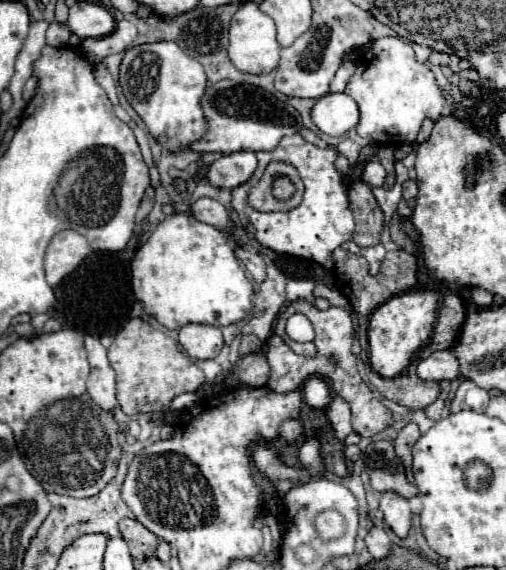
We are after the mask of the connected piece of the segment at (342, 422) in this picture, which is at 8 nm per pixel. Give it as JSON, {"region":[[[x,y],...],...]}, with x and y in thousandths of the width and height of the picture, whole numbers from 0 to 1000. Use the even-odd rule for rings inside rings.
{"region":[[[658,691],[658,702],[646,716],[646,733],[650,733],[650,740],[654,740],[654,747],[658,747],[670,772],[682,772],[698,758],[698,751],[694,751],[694,719],[690,719],[686,705],[678,698],[662,695],[662,691]]]}

